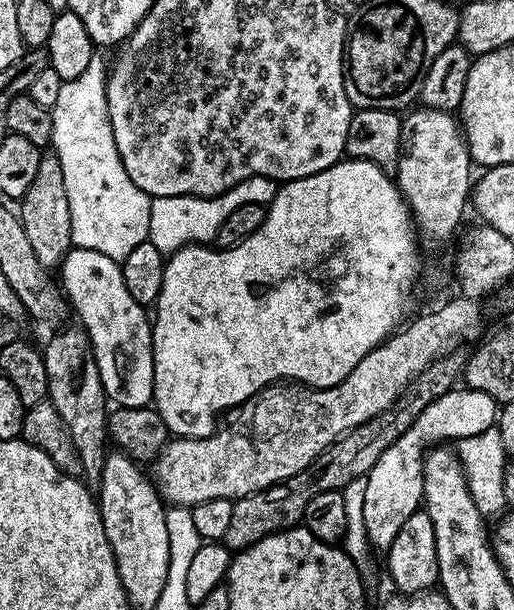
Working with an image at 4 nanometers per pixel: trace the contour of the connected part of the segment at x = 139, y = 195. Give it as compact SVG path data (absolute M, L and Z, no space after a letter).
M97 56L89 60L89 65L85 67L85 72L81 72L81 76L64 82L61 93L57 96L57 104L50 107L53 120L50 149L61 160L61 173L65 175L72 247L77 250L89 248L93 252L101 252L102 255L109 256L121 264L125 256L129 256L129 252L137 248L137 244L148 241L152 197L141 192L141 188L137 188L137 184L129 180L129 172L125 172L125 164L121 164L107 107L108 73L108 63L103 63L102 57Z

